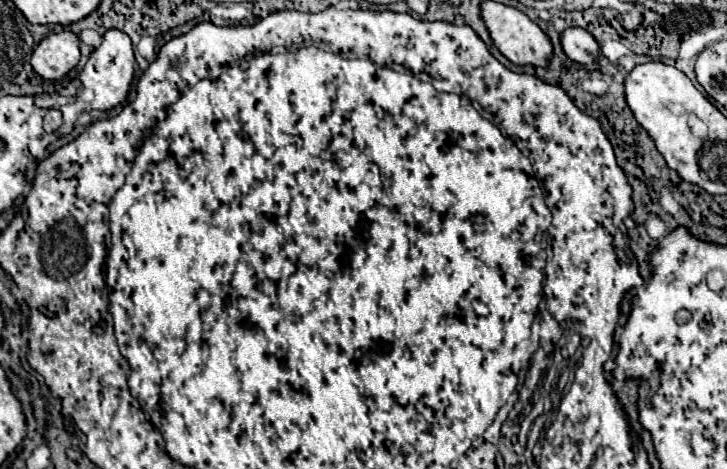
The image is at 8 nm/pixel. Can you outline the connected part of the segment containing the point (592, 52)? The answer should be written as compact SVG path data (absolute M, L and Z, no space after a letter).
M569 28L561 34L565 54L579 64L593 64L599 58L599 42L583 28Z

